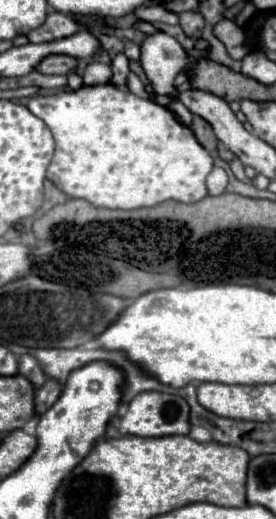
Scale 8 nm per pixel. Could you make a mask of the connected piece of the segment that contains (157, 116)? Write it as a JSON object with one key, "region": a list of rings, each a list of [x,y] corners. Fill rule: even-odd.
{"region":[[[111,83],[81,87],[79,91],[61,91],[47,97],[31,97],[27,109],[45,121],[55,139],[55,155],[49,163],[47,177],[67,197],[87,199],[95,207],[139,209],[153,207],[167,199],[195,203],[207,195],[205,179],[213,169],[213,157],[197,143],[189,127],[181,125],[175,115],[149,99],[141,99],[127,89]]]}

